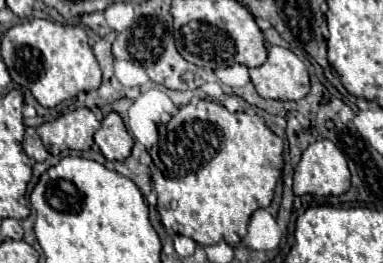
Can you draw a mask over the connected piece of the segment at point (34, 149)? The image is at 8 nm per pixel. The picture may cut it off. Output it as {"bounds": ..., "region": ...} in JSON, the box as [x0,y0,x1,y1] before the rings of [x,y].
{"bounds":[23,128,47,162],"region":[[[27,128],[25,130],[25,138],[23,138],[23,150],[29,158],[33,158],[35,162],[43,162],[47,158],[47,150],[41,144],[41,138],[37,136],[35,128]]]}

